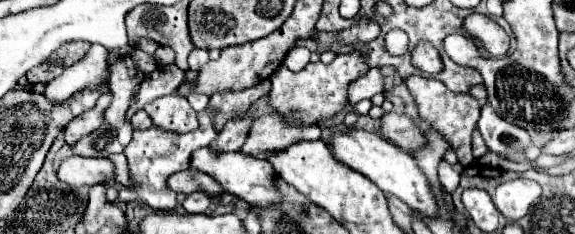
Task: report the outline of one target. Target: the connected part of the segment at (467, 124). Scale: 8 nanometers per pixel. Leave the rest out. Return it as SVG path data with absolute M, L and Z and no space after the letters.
M408 77L404 79L404 83L408 85L410 93L414 95L416 99L416 105L418 105L418 111L420 111L420 117L430 121L430 125L440 131L454 147L456 155L458 155L458 161L462 167L468 167L474 163L474 157L472 157L472 149L470 149L470 143L472 143L472 131L476 129L476 121L478 121L478 109L480 109L480 103L472 97L472 95L464 95L464 93L454 93L450 89L446 89L440 81L432 79L432 77Z

